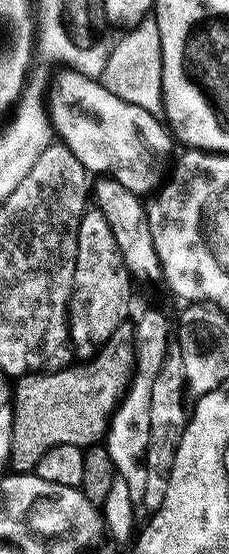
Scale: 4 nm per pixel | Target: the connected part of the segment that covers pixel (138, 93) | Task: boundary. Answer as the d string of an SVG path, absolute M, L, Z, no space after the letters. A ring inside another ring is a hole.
M146 16L132 27L114 48L101 81L105 88L132 105L142 106L148 112L160 113L163 108L164 92L162 90L162 39L156 17Z

